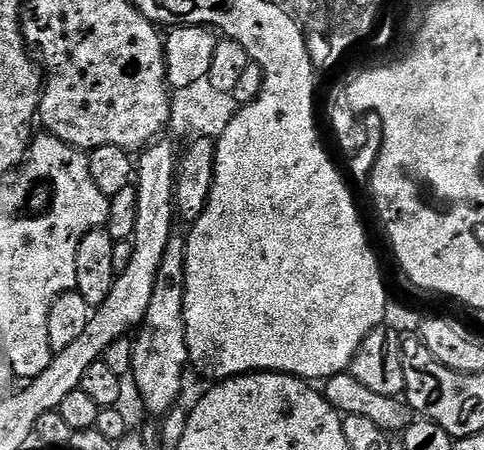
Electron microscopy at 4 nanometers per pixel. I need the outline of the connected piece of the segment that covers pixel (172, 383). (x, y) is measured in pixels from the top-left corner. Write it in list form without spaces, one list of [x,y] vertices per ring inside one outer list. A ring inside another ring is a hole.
[[[171,234],[161,268],[154,283],[152,302],[143,320],[131,357],[133,381],[144,407],[153,415],[169,412],[183,387],[182,377],[189,367],[187,332],[184,321],[184,291],[187,289],[186,234]]]

